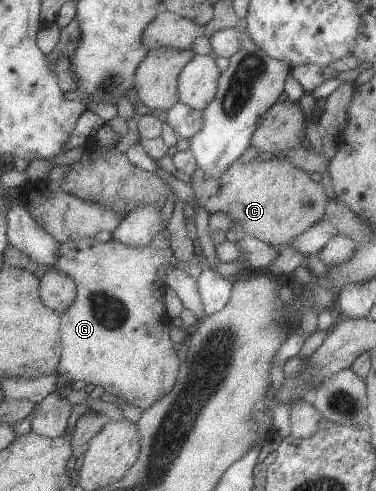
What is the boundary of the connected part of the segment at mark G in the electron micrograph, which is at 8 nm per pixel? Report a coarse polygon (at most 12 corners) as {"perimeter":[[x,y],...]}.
{"perimeter":[[58,244],[56,373],[145,411],[177,381],[170,248]]}

